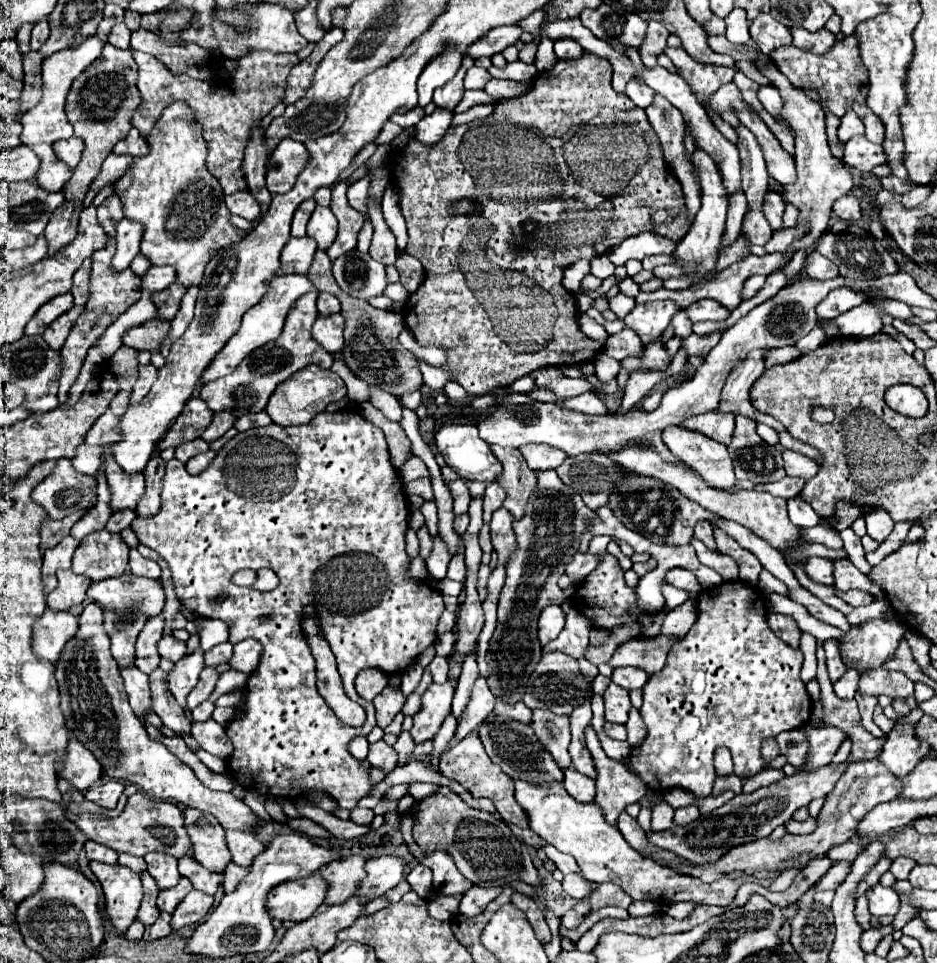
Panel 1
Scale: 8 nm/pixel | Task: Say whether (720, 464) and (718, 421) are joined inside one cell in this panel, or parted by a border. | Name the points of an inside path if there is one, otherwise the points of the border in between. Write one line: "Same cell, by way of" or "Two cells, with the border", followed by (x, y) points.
Two cells, with the border (681, 425), (687, 429), (705, 434), (708, 438), (715, 440), (715, 442), (720, 442), (727, 447)

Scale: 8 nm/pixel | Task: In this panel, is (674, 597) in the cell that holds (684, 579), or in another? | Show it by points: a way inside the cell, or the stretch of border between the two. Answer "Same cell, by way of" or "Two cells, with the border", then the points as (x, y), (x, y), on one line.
Two cells, with the border (665, 581), (668, 584), (671, 584), (676, 588), (685, 590), (688, 594), (691, 594), (691, 599)

